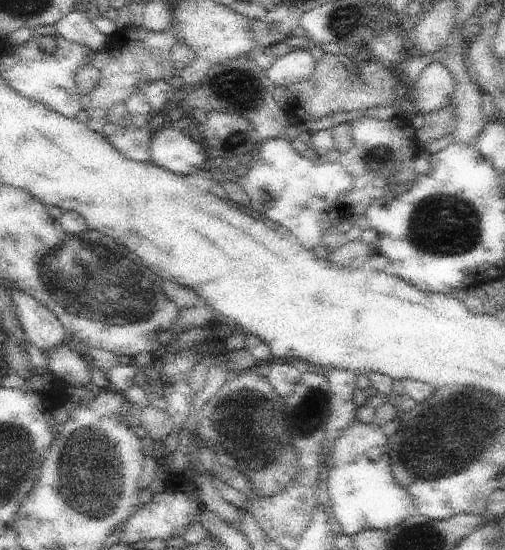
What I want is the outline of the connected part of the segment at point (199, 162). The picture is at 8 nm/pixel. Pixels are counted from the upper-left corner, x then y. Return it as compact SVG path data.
M168 123L151 136L150 156L156 166L186 176L204 168L209 157L204 145Z

